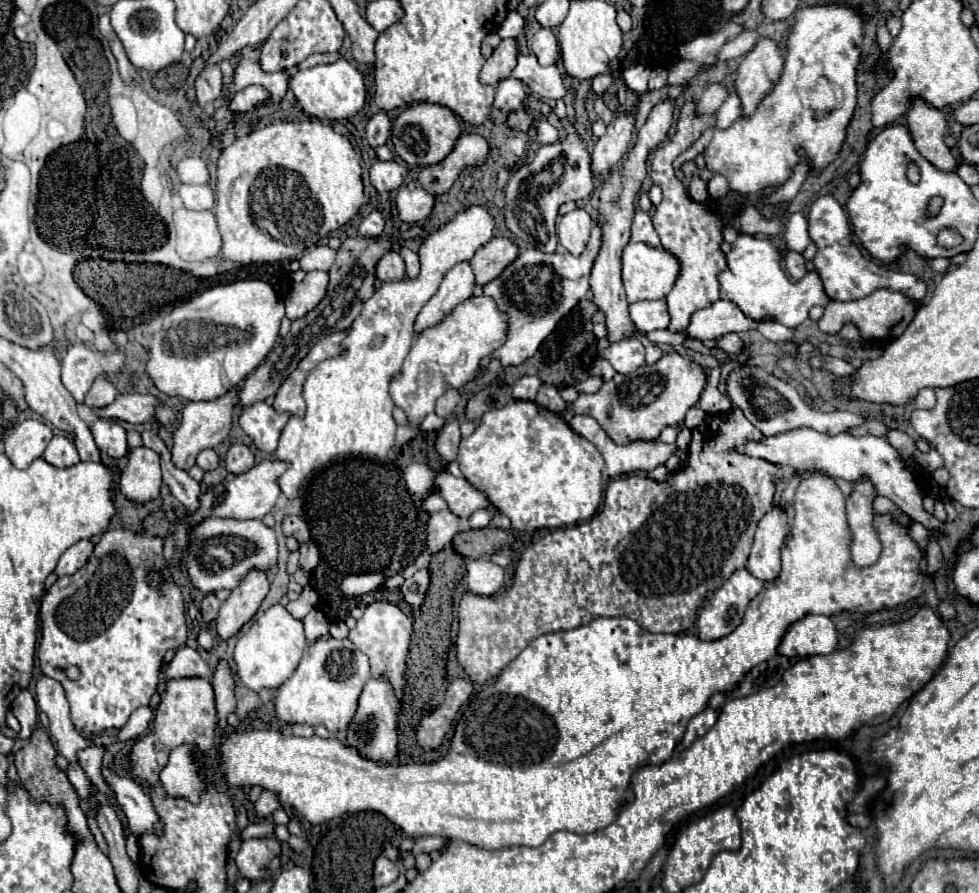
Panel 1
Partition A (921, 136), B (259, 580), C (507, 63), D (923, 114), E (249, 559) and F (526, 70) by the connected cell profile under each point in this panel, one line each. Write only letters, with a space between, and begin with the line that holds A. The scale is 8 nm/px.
A D
B
C
E
F

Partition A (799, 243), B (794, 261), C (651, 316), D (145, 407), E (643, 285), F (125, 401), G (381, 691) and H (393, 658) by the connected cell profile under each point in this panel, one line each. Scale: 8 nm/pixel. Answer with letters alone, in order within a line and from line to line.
A
B
C
D F
E
G
H

